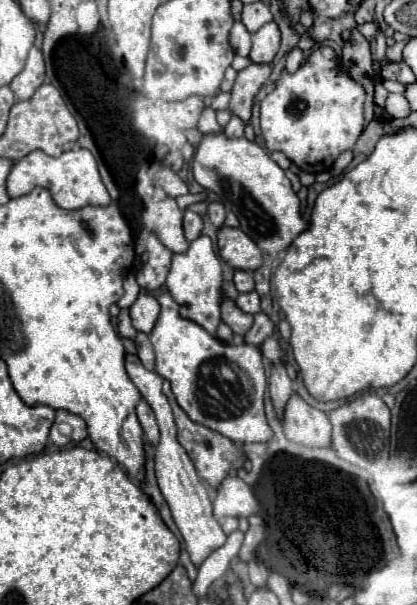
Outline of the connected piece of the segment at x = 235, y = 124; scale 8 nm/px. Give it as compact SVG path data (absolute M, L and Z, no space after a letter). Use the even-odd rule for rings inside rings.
M232 115L230 123L224 127L224 133L228 133L228 137L242 137L244 135L244 123Z

